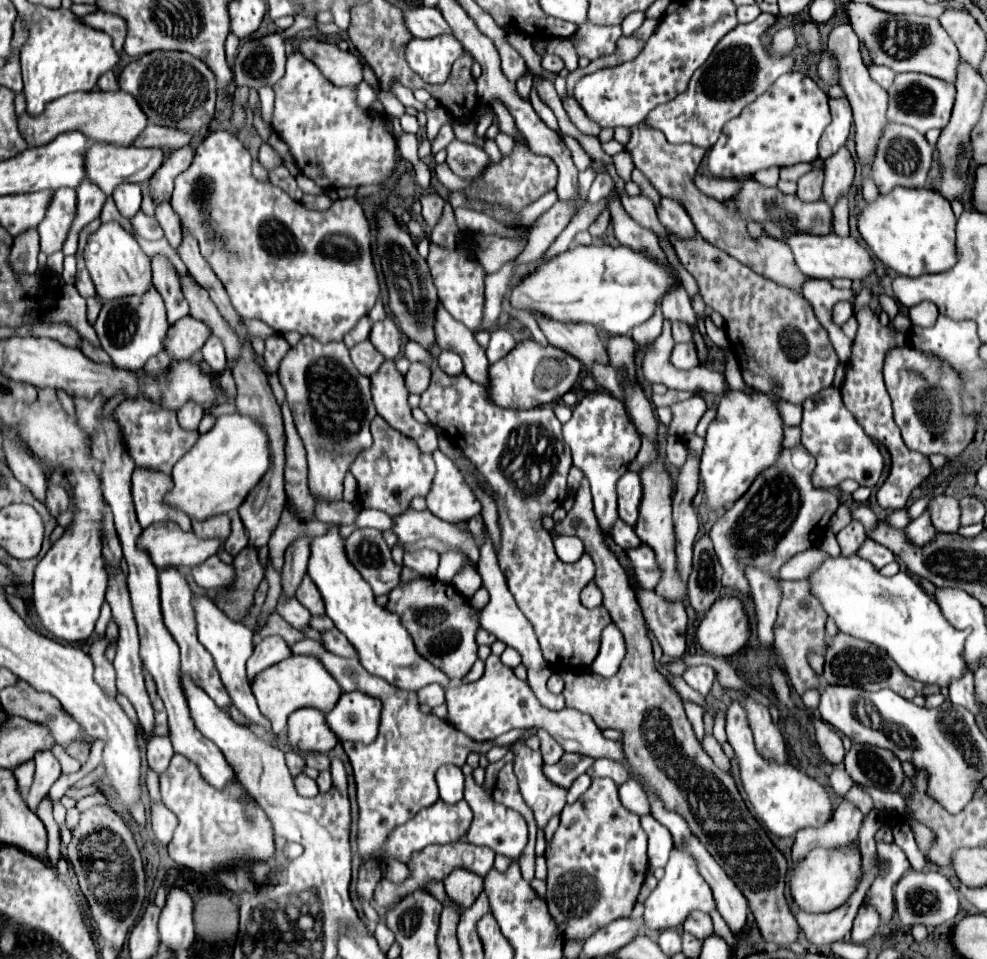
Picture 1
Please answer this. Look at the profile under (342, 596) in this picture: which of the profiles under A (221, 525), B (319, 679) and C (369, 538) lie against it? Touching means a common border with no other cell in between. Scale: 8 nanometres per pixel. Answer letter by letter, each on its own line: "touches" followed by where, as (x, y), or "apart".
A: apart
B: apart
C: touches (357, 569)

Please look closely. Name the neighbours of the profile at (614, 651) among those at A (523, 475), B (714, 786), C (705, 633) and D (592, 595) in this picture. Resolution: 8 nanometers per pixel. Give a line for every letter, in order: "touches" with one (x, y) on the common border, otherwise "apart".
A: touches (600, 643)
B: touches (623, 656)
C: apart
D: apart

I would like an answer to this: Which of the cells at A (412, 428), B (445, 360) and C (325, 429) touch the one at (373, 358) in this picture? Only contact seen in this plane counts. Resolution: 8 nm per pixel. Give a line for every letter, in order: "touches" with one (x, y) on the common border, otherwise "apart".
A: touches (379, 369)
B: apart
C: touches (355, 365)

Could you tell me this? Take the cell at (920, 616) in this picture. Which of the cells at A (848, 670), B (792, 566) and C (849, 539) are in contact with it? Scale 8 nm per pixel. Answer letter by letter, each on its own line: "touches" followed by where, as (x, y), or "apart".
A: touches (886, 654)
B: touches (818, 567)
C: touches (848, 555)

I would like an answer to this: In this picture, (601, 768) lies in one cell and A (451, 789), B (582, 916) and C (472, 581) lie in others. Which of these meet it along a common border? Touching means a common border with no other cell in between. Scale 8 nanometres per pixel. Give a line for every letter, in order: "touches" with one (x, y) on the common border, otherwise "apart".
A: apart
B: touches (608, 778)
C: apart

